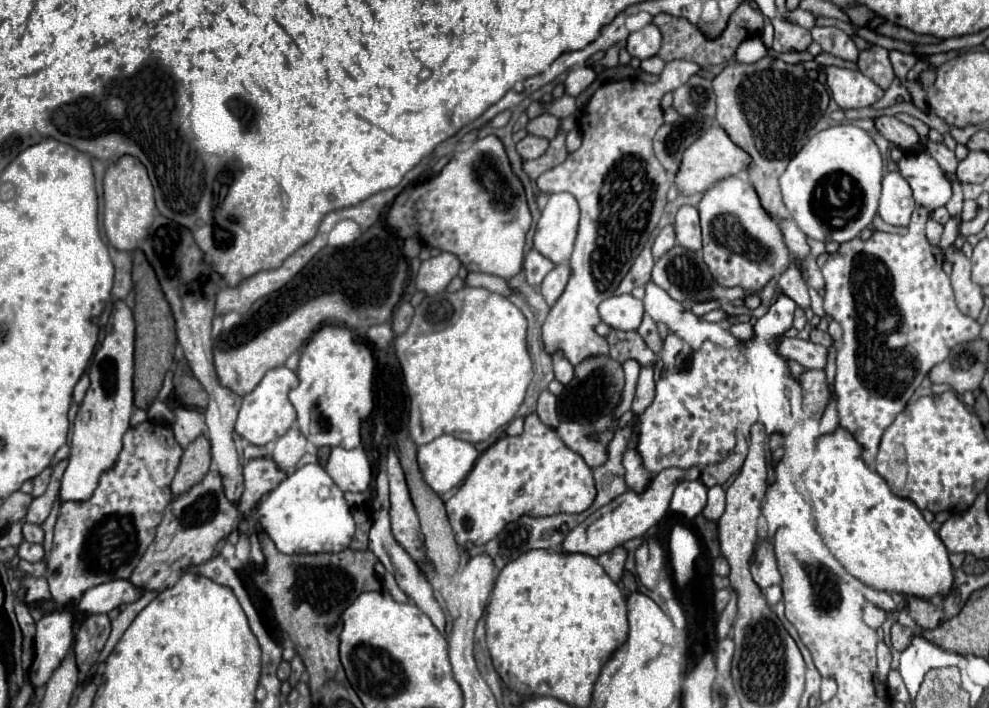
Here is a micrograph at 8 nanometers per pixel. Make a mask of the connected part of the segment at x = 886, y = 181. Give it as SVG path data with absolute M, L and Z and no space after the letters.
M895 171L883 177L883 193L879 201L879 215L885 223L895 227L907 227L915 201L909 183Z

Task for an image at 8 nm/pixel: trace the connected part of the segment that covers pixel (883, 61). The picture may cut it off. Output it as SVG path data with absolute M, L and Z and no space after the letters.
M873 47L869 51L861 51L859 55L859 71L873 79L879 87L887 89L891 81L895 79L891 61L889 61L889 51L883 47Z

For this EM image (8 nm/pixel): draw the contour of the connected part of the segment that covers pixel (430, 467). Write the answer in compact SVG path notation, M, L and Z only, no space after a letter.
M441 435L417 449L417 463L425 483L437 495L461 485L467 473L473 469L477 457L479 451L471 443L453 435Z

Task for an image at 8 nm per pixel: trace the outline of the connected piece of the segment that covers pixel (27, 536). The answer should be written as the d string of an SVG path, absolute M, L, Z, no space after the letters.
M23 523L23 539L29 543L43 543L43 529L41 525Z

